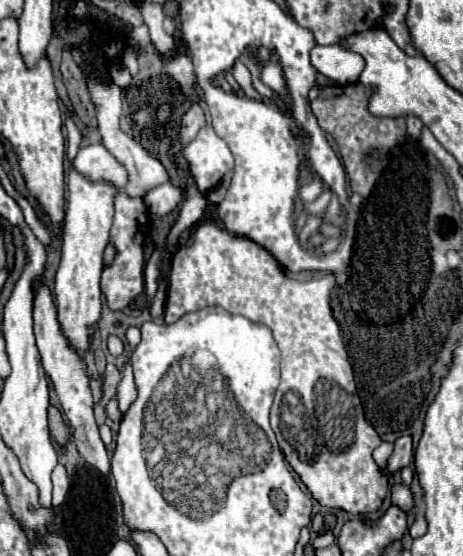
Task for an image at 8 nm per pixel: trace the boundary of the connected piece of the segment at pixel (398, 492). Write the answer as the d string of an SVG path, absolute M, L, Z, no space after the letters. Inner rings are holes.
M394 485L392 487L392 505L402 509L404 513L408 513L412 509L412 493L410 493L410 489L406 489L404 485Z

